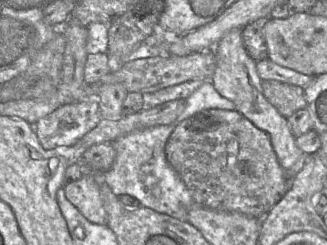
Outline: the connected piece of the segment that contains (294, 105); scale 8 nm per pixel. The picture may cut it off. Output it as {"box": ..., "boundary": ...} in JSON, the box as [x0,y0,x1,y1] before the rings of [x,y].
{"box":[262,80,307,118],"boundary":[[[264,80],[262,90],[265,98],[286,118],[307,106],[304,88],[300,86]]]}

